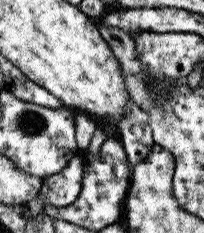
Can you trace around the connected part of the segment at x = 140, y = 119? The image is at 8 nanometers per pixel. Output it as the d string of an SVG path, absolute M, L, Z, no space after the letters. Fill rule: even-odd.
M131 99L128 103L130 113L117 123L118 136L123 141L123 148L126 149L130 159L131 167L145 163L145 157L155 147L153 133L149 125L149 116L145 110L134 103Z

